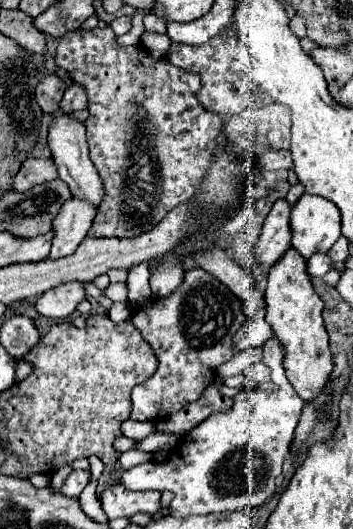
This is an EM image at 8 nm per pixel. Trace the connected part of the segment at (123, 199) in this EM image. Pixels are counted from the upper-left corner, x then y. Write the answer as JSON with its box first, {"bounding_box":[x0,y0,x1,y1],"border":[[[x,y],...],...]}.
{"bounding_box":[56,27,222,237],"border":[[[110,27],[64,33],[56,49],[56,65],[68,69],[74,81],[84,85],[88,93],[90,117],[84,121],[86,141],[90,159],[104,183],[104,199],[88,237],[138,237],[154,227],[164,213],[190,201],[204,171],[208,171],[212,151],[216,149],[216,137],[222,131],[220,115],[206,111],[196,99],[202,87],[200,77],[172,65],[166,57],[154,59],[140,47],[120,47]]]}

